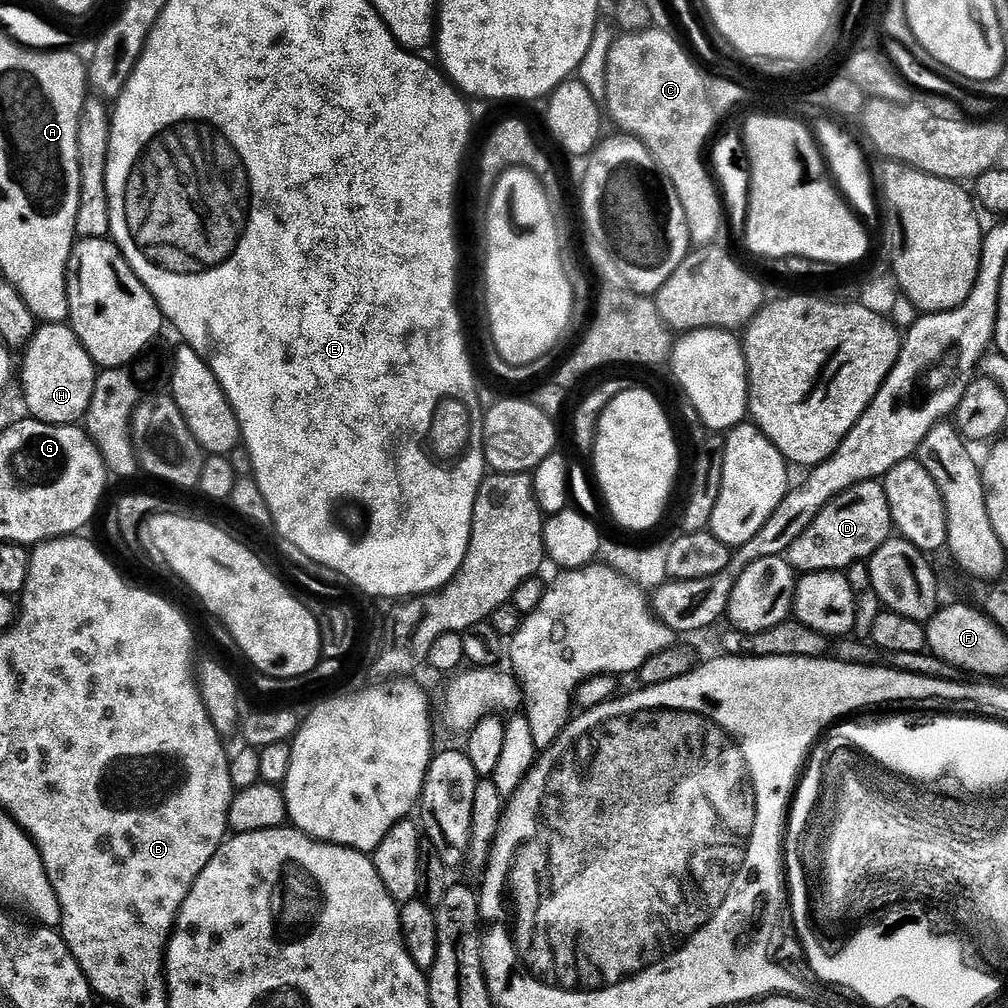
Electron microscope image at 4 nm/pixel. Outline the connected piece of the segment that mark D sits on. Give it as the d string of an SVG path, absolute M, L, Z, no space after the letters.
M864 480L860 484L847 488L841 496L836 496L824 507L810 522L808 529L790 546L786 559L797 573L807 574L809 572L834 572L837 570L848 570L853 564L867 561L883 544L890 539L894 532L892 515L890 514L890 502L886 498L886 490L880 480Z

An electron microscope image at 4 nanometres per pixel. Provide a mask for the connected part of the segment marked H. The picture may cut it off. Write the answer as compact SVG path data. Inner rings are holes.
M41 323L23 356L24 369L21 372L19 369L18 380L23 385L31 419L40 420L43 424L75 425L83 421L88 415L88 407L94 394L98 365L90 358L71 327L67 323Z

